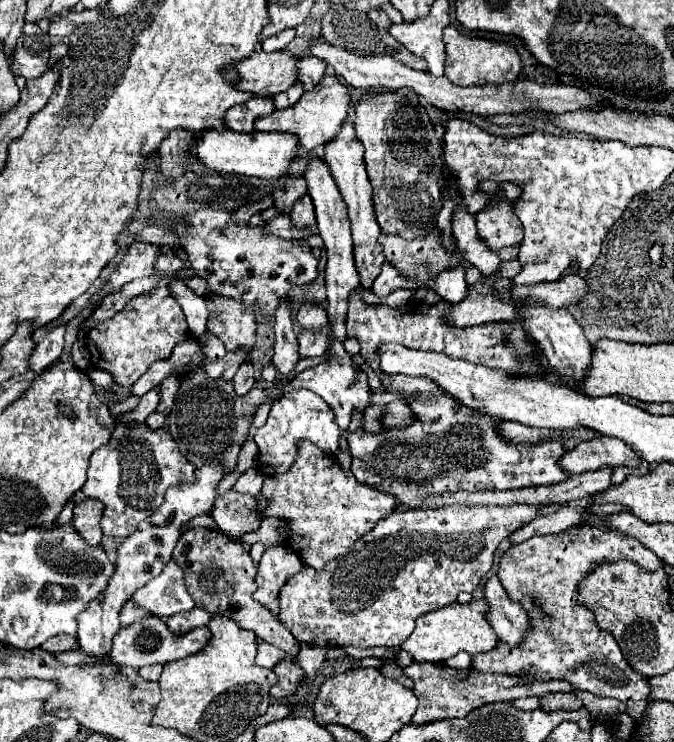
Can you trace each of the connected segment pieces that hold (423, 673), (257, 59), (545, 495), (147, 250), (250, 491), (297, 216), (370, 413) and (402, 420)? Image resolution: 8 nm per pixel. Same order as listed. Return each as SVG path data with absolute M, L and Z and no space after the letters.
M410 664L404 668L404 674L414 682L414 694L418 696L418 710L412 716L414 724L426 724L432 720L442 720L442 718L460 718L466 716L470 710L478 708L480 704L488 702L512 702L516 698L524 696L546 696L550 692L574 692L572 684L562 682L562 680L546 680L546 682L528 682L520 676L504 676L500 672L494 674L484 674L476 672L474 668L464 668L456 670L446 664Z
M252 52L248 58L242 58L234 64L240 74L238 88L246 92L254 92L258 96L274 96L284 92L288 86L298 82L296 76L296 60L292 52Z
M604 466L600 470L594 472L584 472L584 474L576 474L570 476L568 480L554 484L554 486L530 486L530 488L520 488L520 490L508 490L508 492L456 492L456 494L440 494L440 496L430 496L426 500L426 508L438 508L438 506L446 506L446 504L564 504L564 502L572 502L572 500L582 500L588 498L596 492L604 492L608 486L612 484L612 468Z
M134 242L128 250L128 254L122 258L118 268L108 276L106 280L106 292L120 290L122 284L146 278L148 272L154 270L154 264L158 256L162 254L160 246L156 244L144 244L144 242Z
M254 466L248 472L244 472L238 482L232 486L234 492L238 494L248 494L248 496L258 496L260 488L262 488L265 476Z
M304 194L292 208L290 220L294 228L316 228L316 216L314 216L314 206L308 194Z
M378 404L370 406L370 408L364 412L364 428L366 428L368 432L380 432L380 430L382 430L382 426L380 426L380 422L378 422L378 418L380 418L382 412L384 412L384 406L378 406Z
M396 400L388 404L388 412L384 412L384 428L398 428L412 422L412 410L404 400Z

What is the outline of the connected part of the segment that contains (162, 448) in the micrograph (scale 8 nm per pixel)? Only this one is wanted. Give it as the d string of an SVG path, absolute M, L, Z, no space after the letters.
M116 420L114 436L108 446L98 448L90 458L88 480L82 492L86 498L104 502L104 516L100 522L104 534L124 538L136 532L142 520L152 516L170 486L192 484L194 478L196 468L178 452L168 430L152 430L146 424L132 424L128 428L128 424Z

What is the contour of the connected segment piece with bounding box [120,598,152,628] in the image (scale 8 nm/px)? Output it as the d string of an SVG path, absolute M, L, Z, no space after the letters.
M128 598L120 610L120 624L122 628L126 628L128 624L136 624L140 620L146 620L146 618L152 618L150 612L144 612L144 608L136 608L134 600Z

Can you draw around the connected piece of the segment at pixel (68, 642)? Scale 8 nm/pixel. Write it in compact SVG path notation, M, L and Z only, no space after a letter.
M54 636L52 640L46 640L40 648L44 648L46 652L58 652L58 650L74 650L78 644L76 644L76 638L74 636Z

